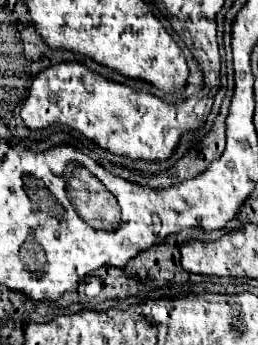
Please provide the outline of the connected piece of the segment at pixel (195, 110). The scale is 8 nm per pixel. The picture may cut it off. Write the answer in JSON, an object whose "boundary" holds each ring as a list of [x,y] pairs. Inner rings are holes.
{"boundary":[[[63,62],[35,76],[21,118],[29,130],[45,130],[53,124],[67,126],[111,154],[163,162],[175,152],[185,132],[203,128],[211,106],[213,96],[195,96],[183,104],[185,112],[179,112],[179,104],[165,104],[147,92],[105,80],[79,62]]]}

